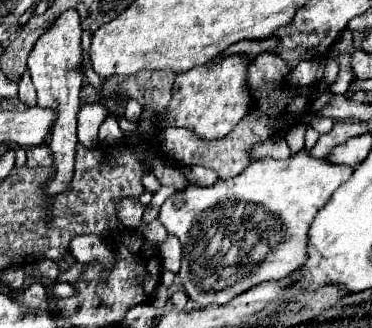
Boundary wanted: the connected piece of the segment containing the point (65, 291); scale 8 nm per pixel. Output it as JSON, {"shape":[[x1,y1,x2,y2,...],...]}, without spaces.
{"shape":[[57,282,53,285,52,294,57,297,67,298,75,295,74,286,68,282]]}

